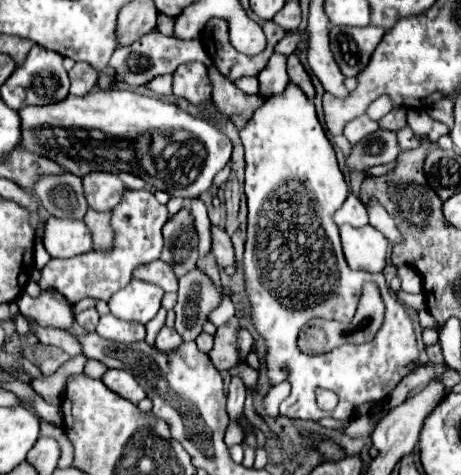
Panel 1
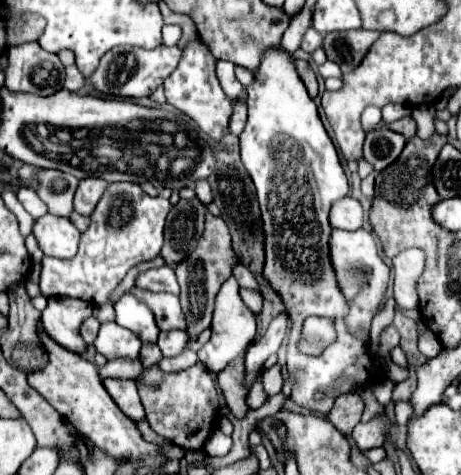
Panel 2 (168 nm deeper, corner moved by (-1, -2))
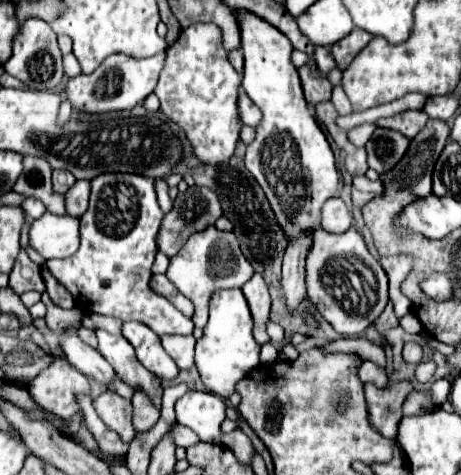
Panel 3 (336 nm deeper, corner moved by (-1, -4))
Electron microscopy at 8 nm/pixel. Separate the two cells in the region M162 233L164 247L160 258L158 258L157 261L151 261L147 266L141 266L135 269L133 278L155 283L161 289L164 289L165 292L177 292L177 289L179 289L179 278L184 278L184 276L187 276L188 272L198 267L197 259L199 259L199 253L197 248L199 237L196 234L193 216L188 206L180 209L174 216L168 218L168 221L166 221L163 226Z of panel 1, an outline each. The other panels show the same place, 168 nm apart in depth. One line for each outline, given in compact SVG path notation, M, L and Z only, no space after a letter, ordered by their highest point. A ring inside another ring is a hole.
M188 206L169 217L163 226L164 247L161 261L171 265L175 277L184 278L196 269L199 237L194 228L194 220Z
M159 258L157 261L151 261L147 266L135 269L133 278L155 283L165 292L177 292L179 289L179 278L175 277L171 265Z

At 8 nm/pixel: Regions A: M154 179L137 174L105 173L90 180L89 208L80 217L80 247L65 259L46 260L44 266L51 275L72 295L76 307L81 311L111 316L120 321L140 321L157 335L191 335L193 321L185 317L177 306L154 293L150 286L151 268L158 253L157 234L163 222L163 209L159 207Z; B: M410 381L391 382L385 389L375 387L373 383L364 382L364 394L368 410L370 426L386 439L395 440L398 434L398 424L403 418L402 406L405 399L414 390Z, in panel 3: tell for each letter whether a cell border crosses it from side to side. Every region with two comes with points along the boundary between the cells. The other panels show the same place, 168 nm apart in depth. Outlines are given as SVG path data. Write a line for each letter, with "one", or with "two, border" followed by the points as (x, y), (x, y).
A: one
B: one

